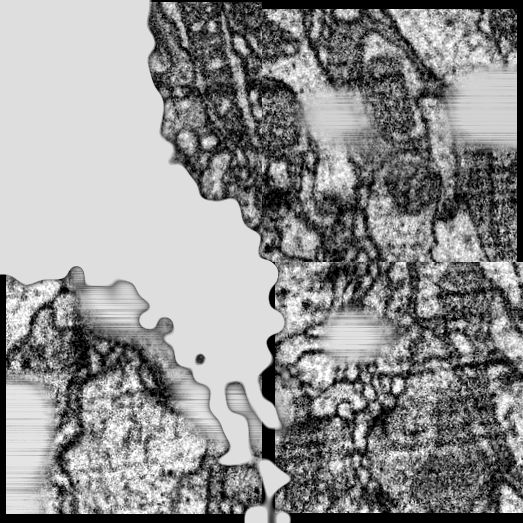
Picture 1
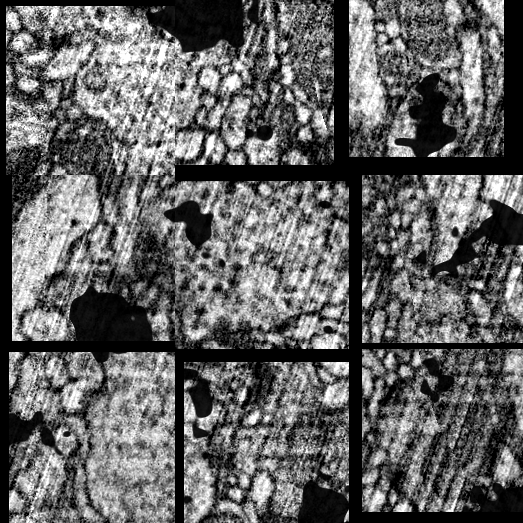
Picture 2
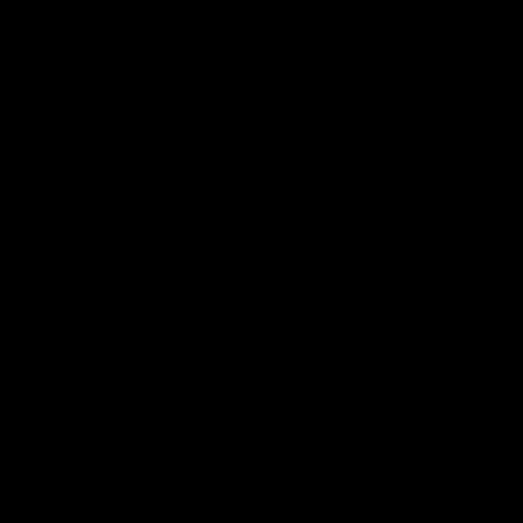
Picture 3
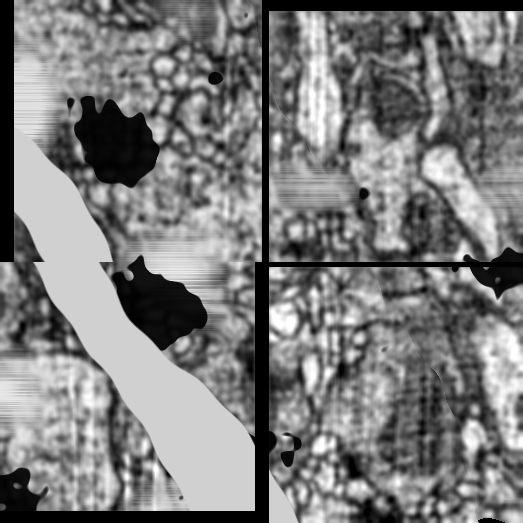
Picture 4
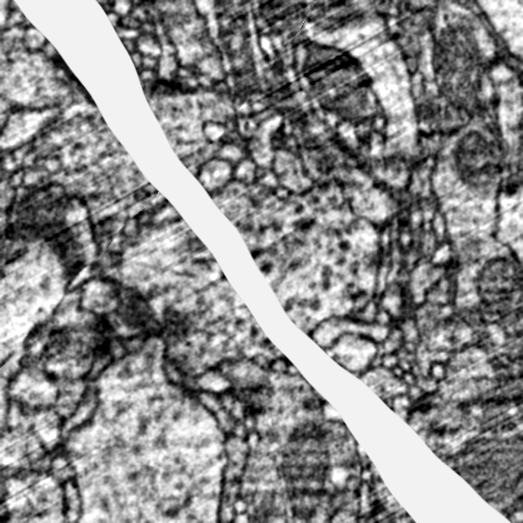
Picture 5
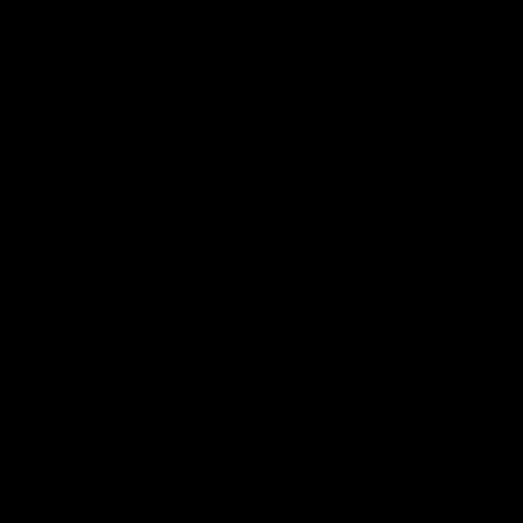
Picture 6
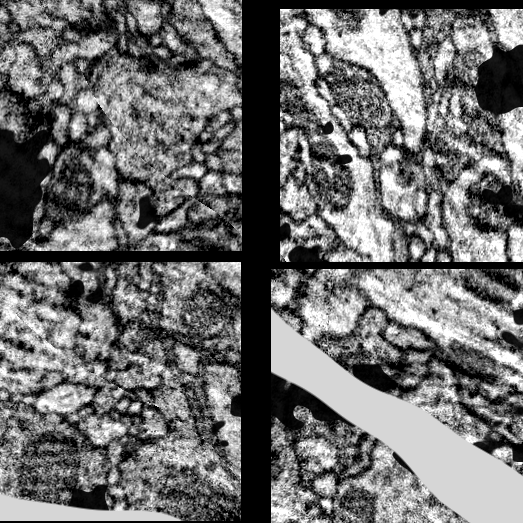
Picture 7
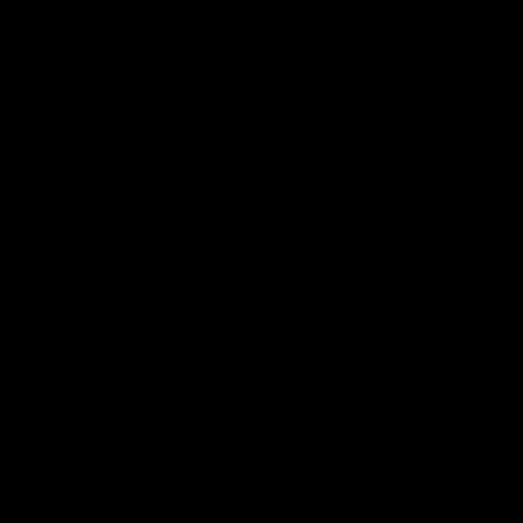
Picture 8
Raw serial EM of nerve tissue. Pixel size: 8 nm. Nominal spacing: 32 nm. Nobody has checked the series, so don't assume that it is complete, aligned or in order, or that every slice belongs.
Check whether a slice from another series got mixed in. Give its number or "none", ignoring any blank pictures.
none

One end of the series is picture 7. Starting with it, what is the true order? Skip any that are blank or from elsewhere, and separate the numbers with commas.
7, 5, 1, 2, 4

